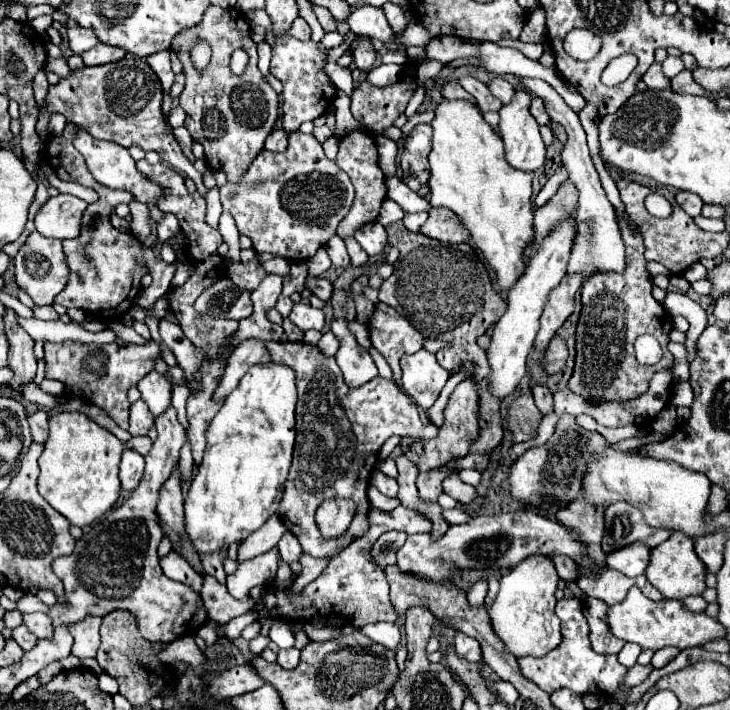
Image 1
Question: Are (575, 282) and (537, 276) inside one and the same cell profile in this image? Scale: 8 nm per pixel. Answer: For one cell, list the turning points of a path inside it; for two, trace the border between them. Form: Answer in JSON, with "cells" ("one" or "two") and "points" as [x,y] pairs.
{"cells":"two","points":[[534,348],[535,338],[537,337],[537,334],[540,330],[541,314],[543,313],[549,294],[561,283],[561,280],[563,280],[567,273]]}

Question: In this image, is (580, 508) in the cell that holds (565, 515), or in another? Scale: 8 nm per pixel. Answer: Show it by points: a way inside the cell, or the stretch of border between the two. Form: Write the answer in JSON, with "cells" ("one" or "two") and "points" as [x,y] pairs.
{"cells":"one","points":[[573,516]]}

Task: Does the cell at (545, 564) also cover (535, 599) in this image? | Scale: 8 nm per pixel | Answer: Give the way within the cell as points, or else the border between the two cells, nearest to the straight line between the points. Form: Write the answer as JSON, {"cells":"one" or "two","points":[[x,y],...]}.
{"cells":"one","points":[[535,582]]}

